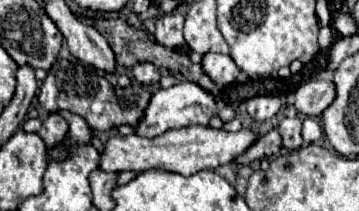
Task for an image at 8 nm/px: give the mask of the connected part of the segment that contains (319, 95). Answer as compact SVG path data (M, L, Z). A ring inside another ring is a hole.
M307 81L295 93L295 109L309 117L319 117L335 101L333 81Z

